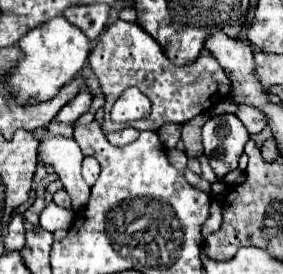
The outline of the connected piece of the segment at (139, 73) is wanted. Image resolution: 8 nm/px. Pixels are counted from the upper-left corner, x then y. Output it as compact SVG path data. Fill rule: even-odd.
M115 21L105 29L105 33L99 37L97 45L93 47L89 55L89 65L99 77L103 95L105 95L105 119L103 119L103 133L115 133L125 127L135 127L137 131L157 131L163 123L187 123L199 113L207 113L213 109L213 105L229 95L229 79L221 65L217 63L215 57L211 55L201 55L195 63L177 67L169 57L165 55L163 47L147 33L141 29L137 23L127 23L127 21ZM127 87L139 87L141 93L145 93L153 107L151 115L141 121L131 121L131 123L113 123L109 117L109 111L117 97L127 89Z

